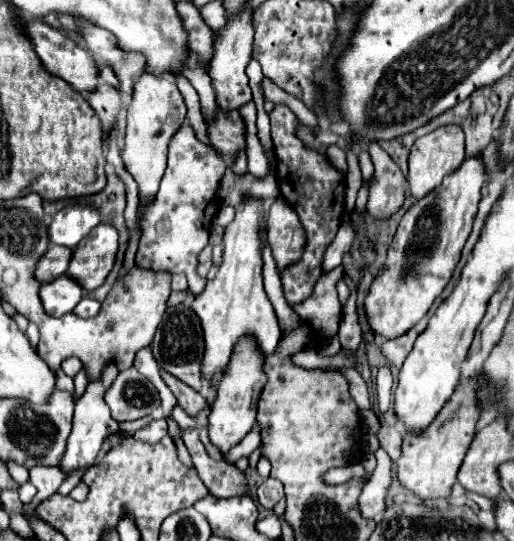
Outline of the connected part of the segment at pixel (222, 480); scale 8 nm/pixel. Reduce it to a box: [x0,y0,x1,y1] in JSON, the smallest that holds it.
[182,428,248,498]

